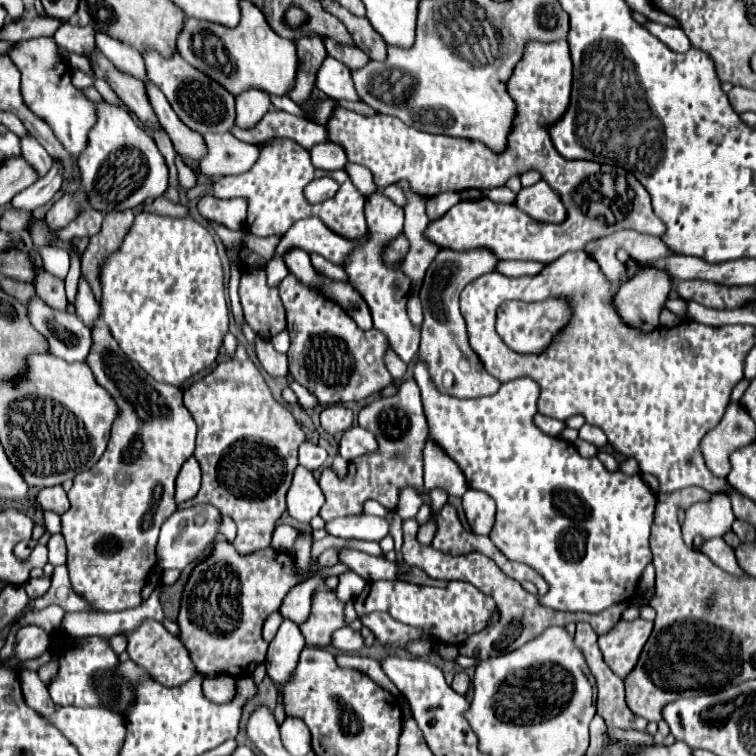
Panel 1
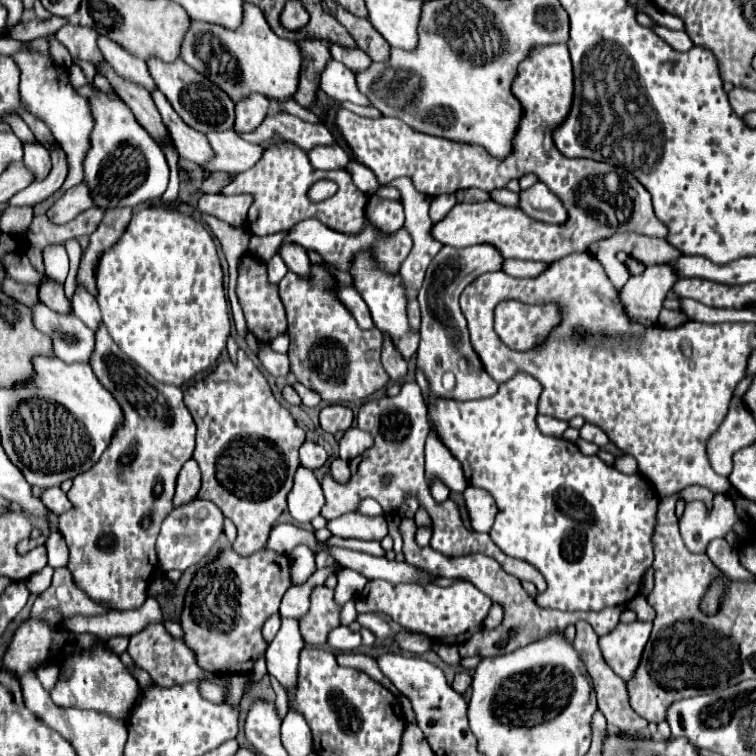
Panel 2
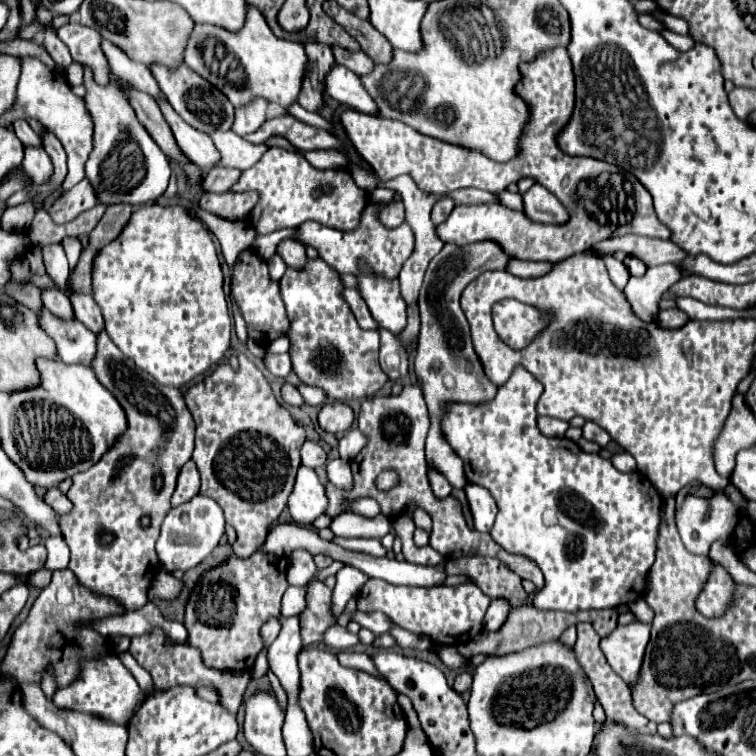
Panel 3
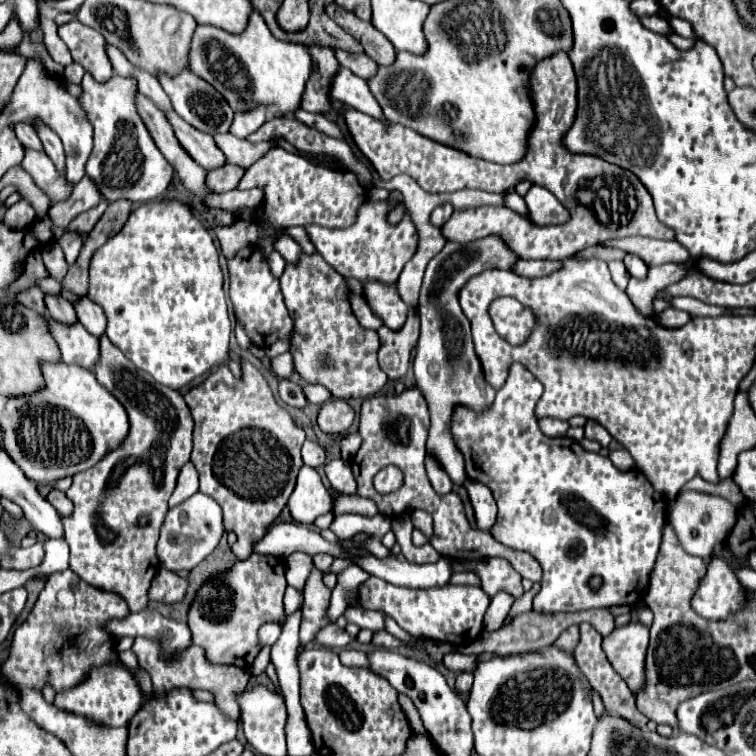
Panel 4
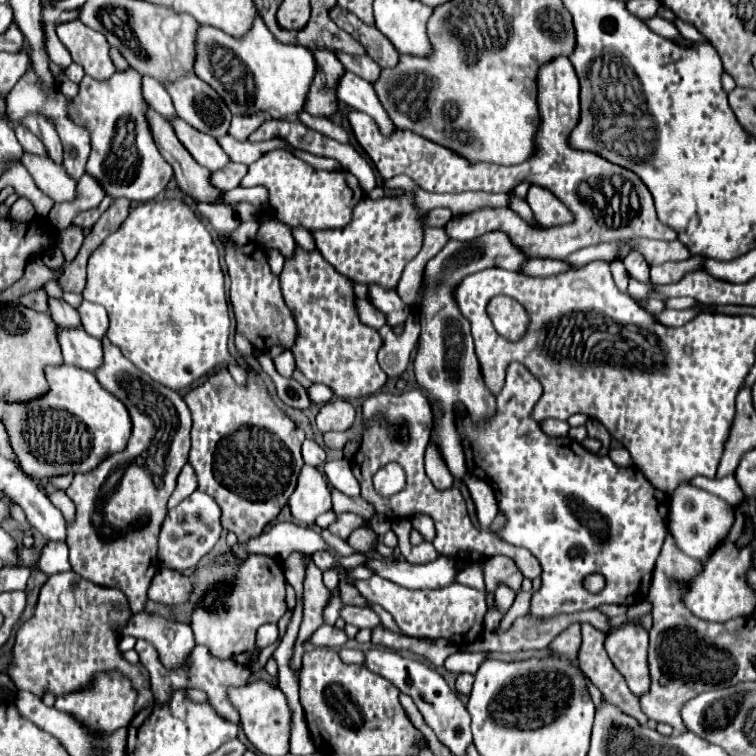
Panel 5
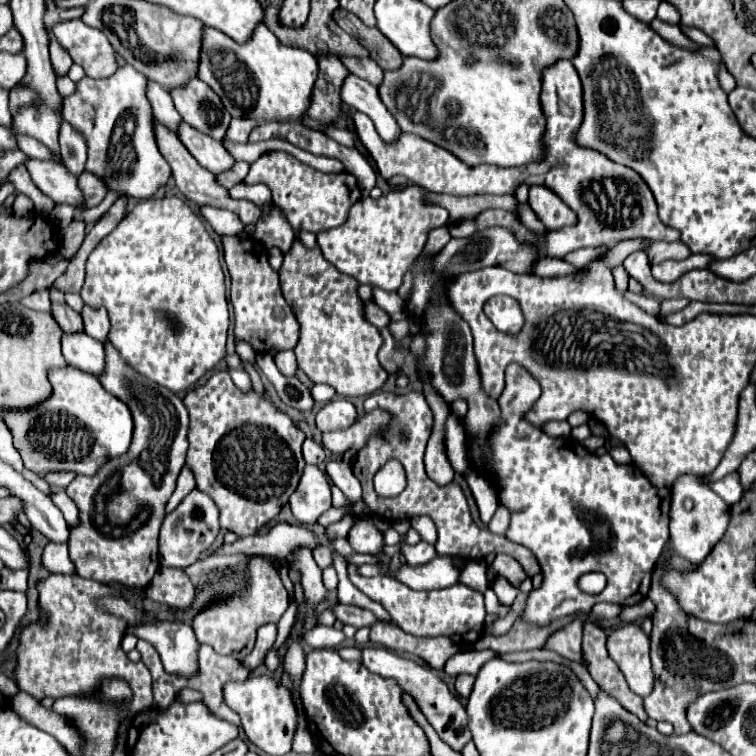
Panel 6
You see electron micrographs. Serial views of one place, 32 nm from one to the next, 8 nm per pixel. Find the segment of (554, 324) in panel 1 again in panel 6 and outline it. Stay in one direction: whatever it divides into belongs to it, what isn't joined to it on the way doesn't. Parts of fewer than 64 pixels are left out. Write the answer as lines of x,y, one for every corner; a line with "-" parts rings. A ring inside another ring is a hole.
492,296
486,302
484,312
492,320
492,324
504,334
516,336
524,326
524,314
520,310
520,304
510,296

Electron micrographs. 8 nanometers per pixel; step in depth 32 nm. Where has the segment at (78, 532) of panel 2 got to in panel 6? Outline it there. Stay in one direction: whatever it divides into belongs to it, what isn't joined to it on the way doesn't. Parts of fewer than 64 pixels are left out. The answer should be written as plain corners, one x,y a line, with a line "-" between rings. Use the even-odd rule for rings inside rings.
108,340
104,342
104,350
106,350
106,366
98,376
100,384
130,408
134,418
134,436
128,452
108,460
92,476
78,474
72,480
72,484
66,488
66,494
76,502
80,512
78,524
70,526
70,538
68,538
70,560
74,562
76,574
82,578
90,578
100,584
118,582
124,588
132,590
134,594
144,594
152,576
160,568
158,530
166,516
166,502
172,496
176,488
176,478
186,462
190,418
184,402
172,390
154,384
152,380
136,372
128,362
124,362
120,352

